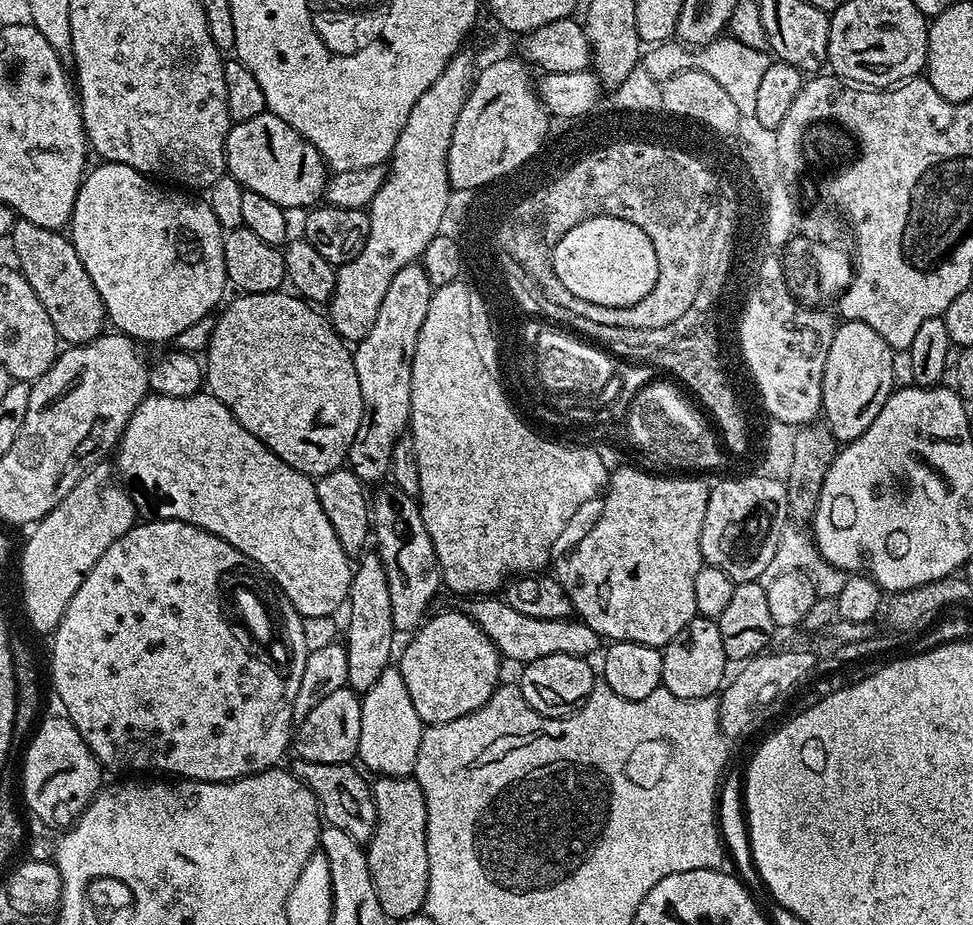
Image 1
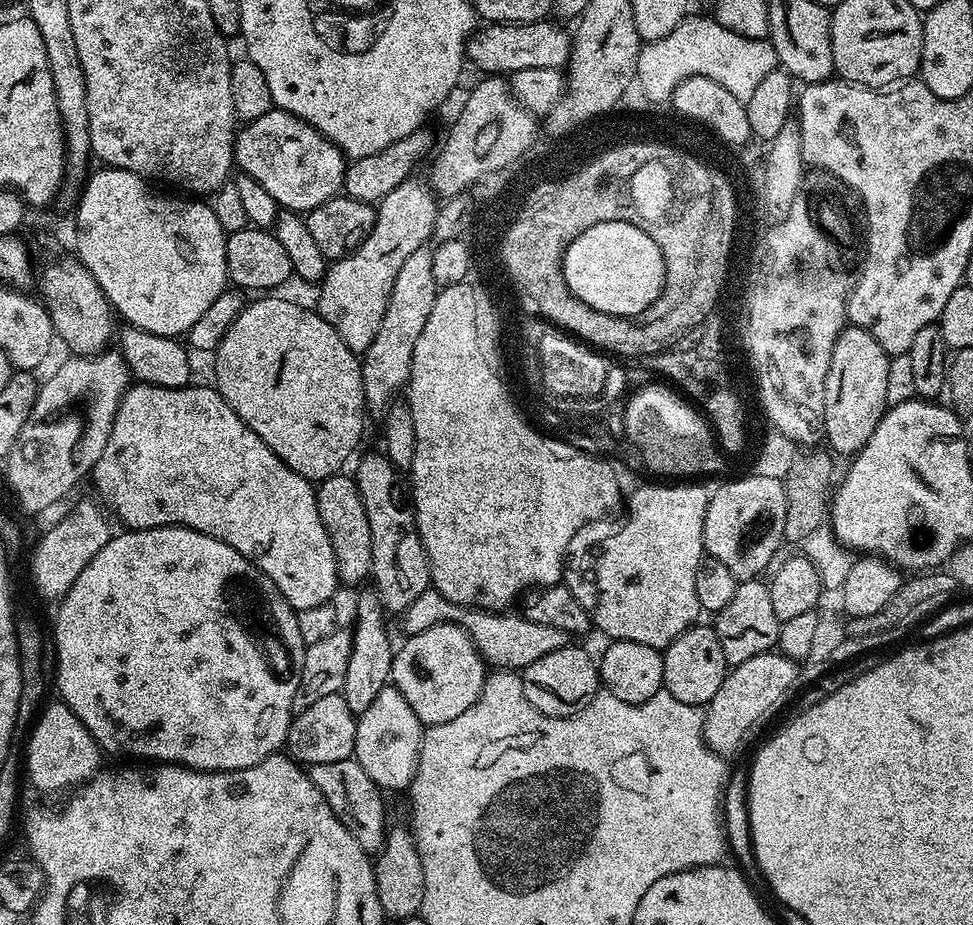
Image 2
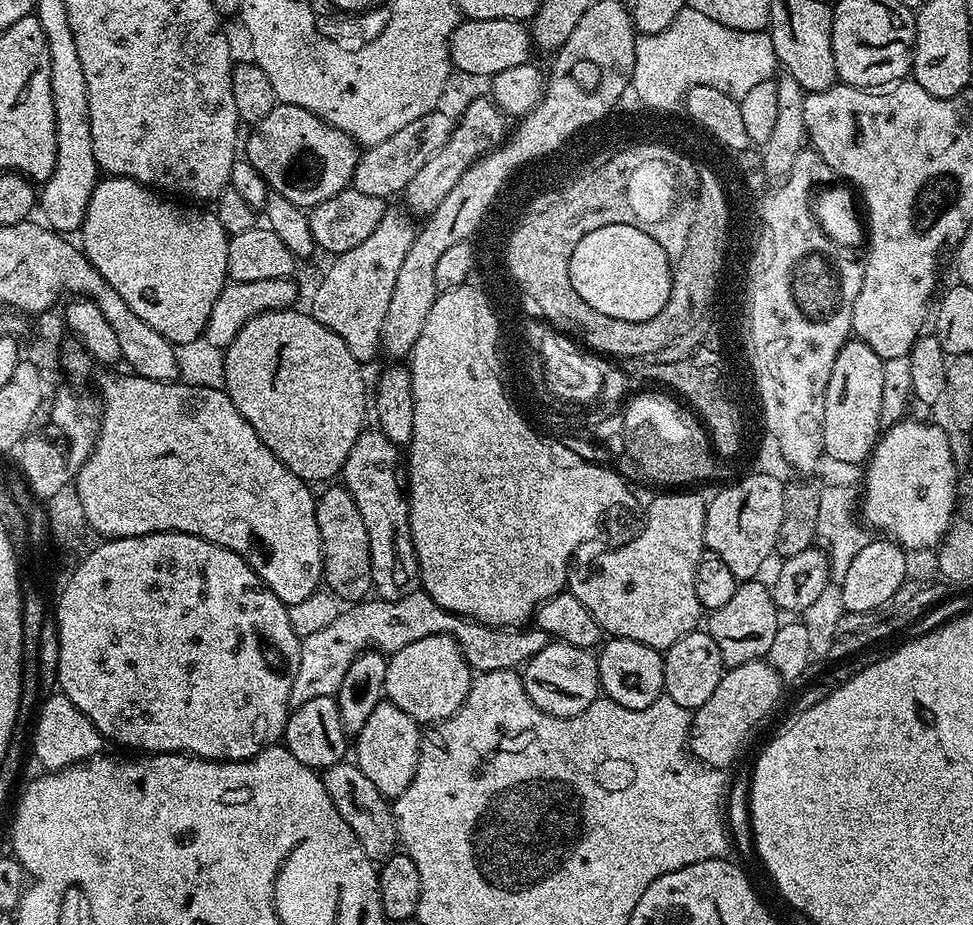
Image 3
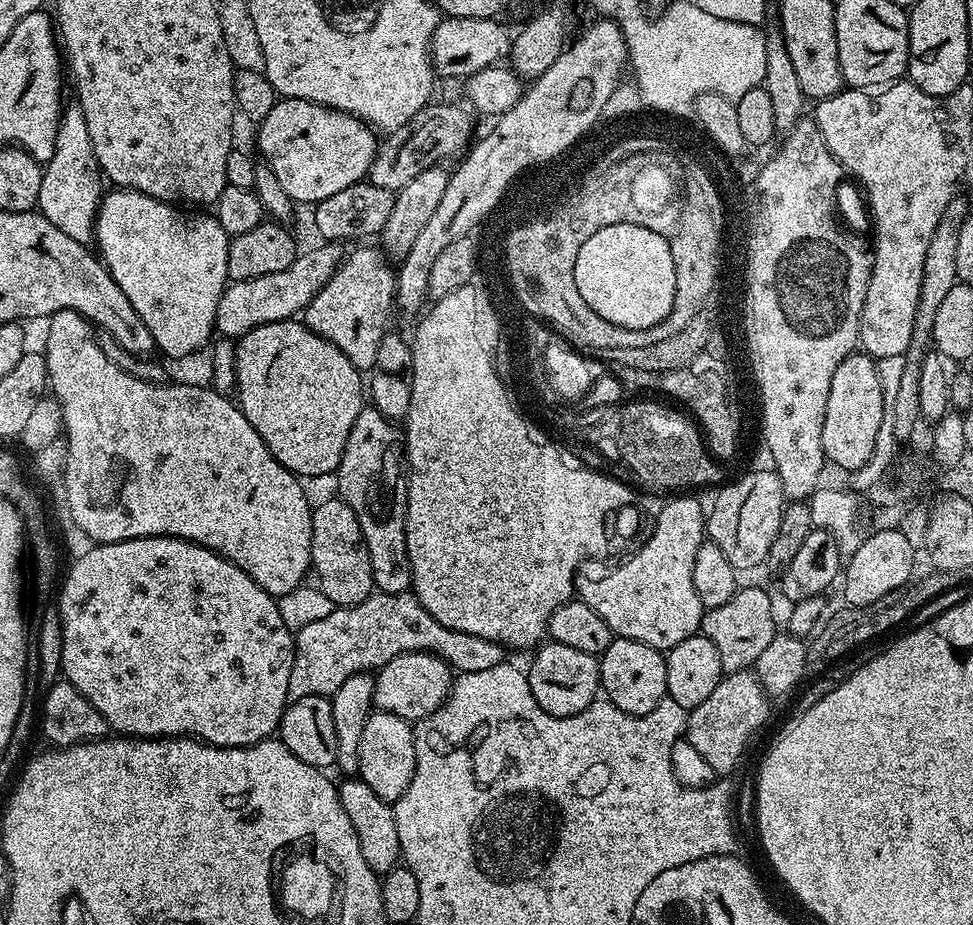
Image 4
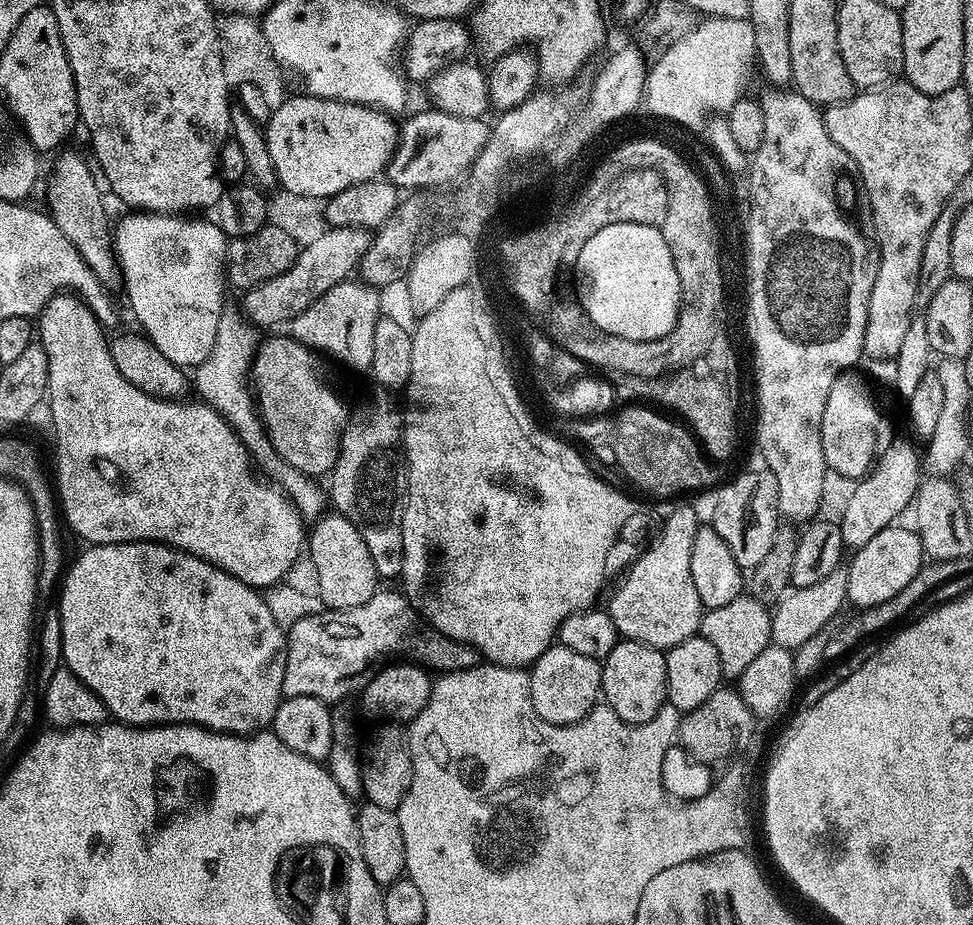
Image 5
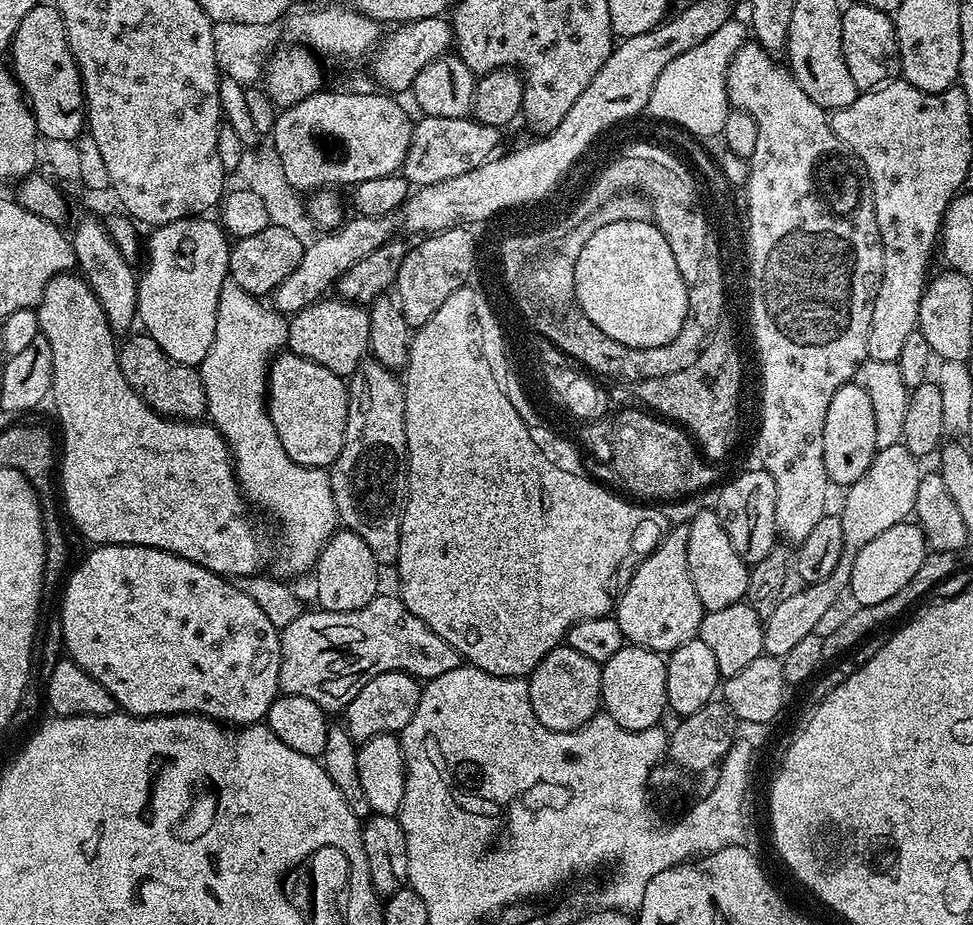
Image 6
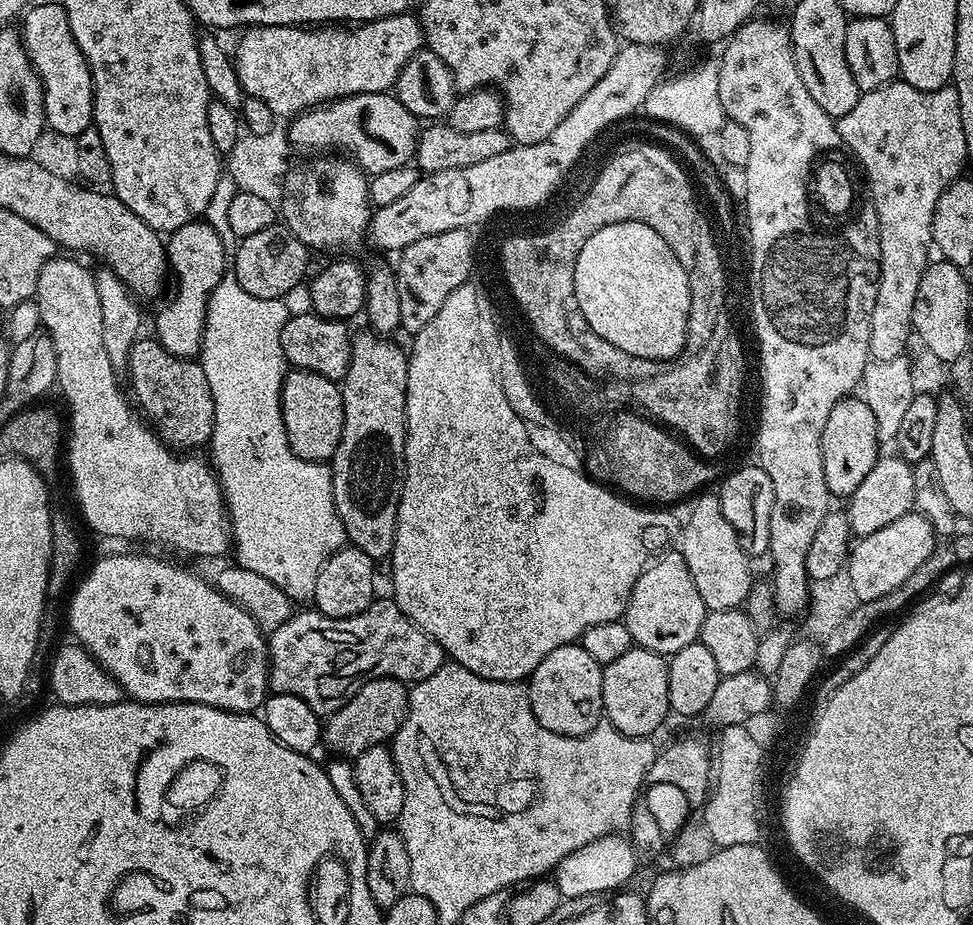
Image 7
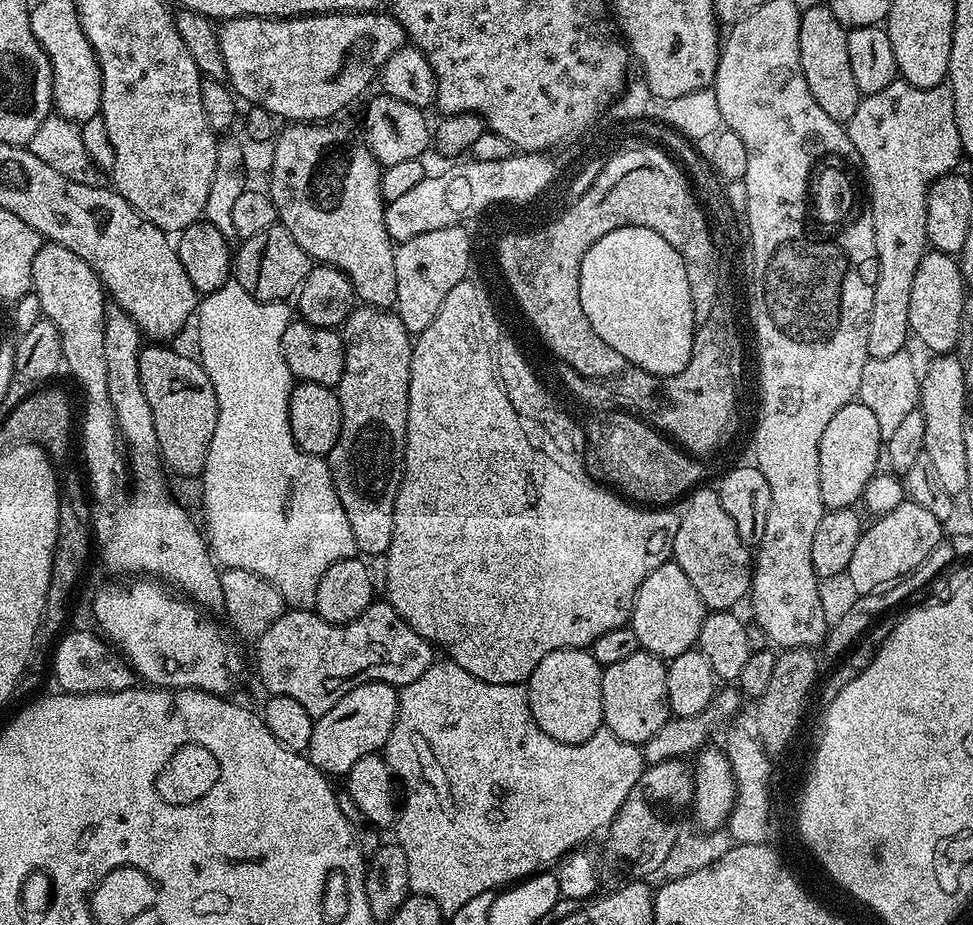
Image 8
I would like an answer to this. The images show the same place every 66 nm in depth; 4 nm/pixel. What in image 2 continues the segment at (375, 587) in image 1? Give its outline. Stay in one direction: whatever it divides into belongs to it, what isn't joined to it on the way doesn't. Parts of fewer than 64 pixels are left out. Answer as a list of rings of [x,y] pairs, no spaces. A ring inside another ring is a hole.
[[[368,590],[357,598],[356,628],[351,629],[350,662],[346,662],[346,678],[339,690],[340,695],[346,698],[346,706],[350,706],[350,710],[357,714],[370,707],[370,702],[374,702],[374,698],[378,698],[378,694],[382,694],[382,690],[389,687],[392,678],[394,643],[388,637],[384,616],[386,617],[386,609],[375,591]]]

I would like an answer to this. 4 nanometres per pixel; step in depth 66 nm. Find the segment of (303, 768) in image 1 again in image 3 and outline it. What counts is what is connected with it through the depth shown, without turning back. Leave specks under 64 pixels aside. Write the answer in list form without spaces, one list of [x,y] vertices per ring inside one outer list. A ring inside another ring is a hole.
[[[341,762],[330,766],[323,773],[322,779],[338,813],[353,830],[355,838],[358,838],[362,850],[369,858],[373,862],[383,862],[393,855],[398,848],[398,837],[396,815],[392,812],[389,797],[383,796],[378,786],[374,786],[374,782],[370,782],[370,778],[366,778],[366,774],[362,774],[362,770],[354,762]]]

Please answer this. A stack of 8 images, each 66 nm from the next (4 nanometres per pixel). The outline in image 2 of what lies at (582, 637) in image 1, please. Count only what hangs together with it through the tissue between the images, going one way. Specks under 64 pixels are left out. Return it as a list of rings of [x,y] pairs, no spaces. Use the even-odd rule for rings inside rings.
[[[430,586],[422,594],[418,594],[414,602],[410,602],[408,609],[402,613],[402,620],[408,636],[430,630],[430,626],[457,624],[462,630],[466,630],[470,642],[474,642],[474,646],[480,651],[485,665],[496,670],[522,670],[530,666],[530,662],[538,662],[538,658],[543,658],[545,654],[554,654],[554,650],[569,647],[570,637],[562,630],[554,630],[554,626],[541,626],[539,622],[530,622],[523,614],[511,616],[512,614],[508,610],[487,612],[485,608],[455,604]]]

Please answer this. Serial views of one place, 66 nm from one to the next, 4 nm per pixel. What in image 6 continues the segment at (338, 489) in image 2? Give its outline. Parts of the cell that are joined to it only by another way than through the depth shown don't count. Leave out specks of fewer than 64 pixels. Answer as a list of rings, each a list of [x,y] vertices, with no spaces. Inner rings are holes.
[[[337,530],[326,542],[316,560],[316,600],[326,612],[349,612],[362,610],[381,591],[380,572],[382,565],[370,554],[370,546],[358,538],[358,534]]]

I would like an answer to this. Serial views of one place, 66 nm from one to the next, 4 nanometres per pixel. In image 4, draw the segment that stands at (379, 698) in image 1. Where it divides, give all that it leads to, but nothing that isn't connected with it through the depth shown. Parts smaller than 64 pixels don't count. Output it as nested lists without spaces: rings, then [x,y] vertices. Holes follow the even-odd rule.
[[[373,711],[362,730],[362,746],[358,746],[358,754],[359,779],[364,780],[378,798],[395,802],[406,794],[416,769],[416,734],[409,721],[398,718],[398,714]]]

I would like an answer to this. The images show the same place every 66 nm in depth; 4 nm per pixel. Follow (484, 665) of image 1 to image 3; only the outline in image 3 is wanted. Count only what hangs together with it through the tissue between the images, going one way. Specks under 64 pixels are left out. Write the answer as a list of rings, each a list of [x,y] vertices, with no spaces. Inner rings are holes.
[[[431,636],[420,638],[418,642],[410,642],[410,646],[402,646],[402,650],[388,656],[384,694],[387,703],[398,706],[398,710],[404,711],[405,714],[410,714],[410,718],[414,718],[417,724],[431,726],[450,718],[463,706],[473,679],[472,667],[466,662],[458,642],[454,642],[454,638],[449,636]]]

